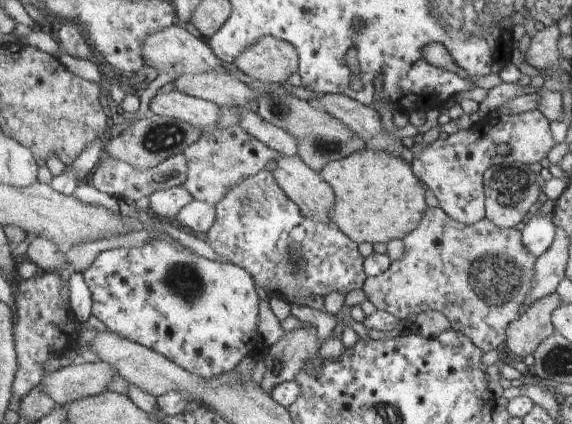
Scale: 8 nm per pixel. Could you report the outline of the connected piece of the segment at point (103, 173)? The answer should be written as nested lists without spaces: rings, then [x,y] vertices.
[[[177,154],[164,163],[161,163],[154,169],[147,171],[139,171],[129,166],[129,163],[120,161],[119,159],[103,156],[100,162],[91,172],[92,185],[105,194],[111,195],[117,199],[125,199],[130,201],[139,201],[141,197],[150,197],[159,190],[165,190],[176,186],[184,186],[189,167],[187,165],[187,157],[185,154]]]

